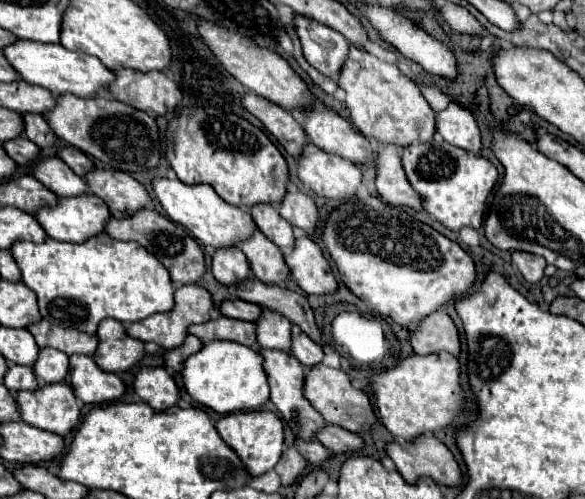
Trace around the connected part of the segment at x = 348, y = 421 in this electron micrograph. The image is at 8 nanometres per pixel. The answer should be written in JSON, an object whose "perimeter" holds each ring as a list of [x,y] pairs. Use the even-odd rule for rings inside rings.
{"perimeter":[[[323,363],[313,365],[307,373],[305,373],[305,387],[303,387],[303,395],[305,399],[309,399],[309,403],[323,415],[323,419],[327,423],[339,425],[343,429],[349,429],[353,433],[361,431],[363,425],[373,425],[375,423],[375,413],[373,407],[369,403],[369,397],[361,391],[355,389],[349,381],[349,377],[341,371],[341,369],[331,369]]]}

